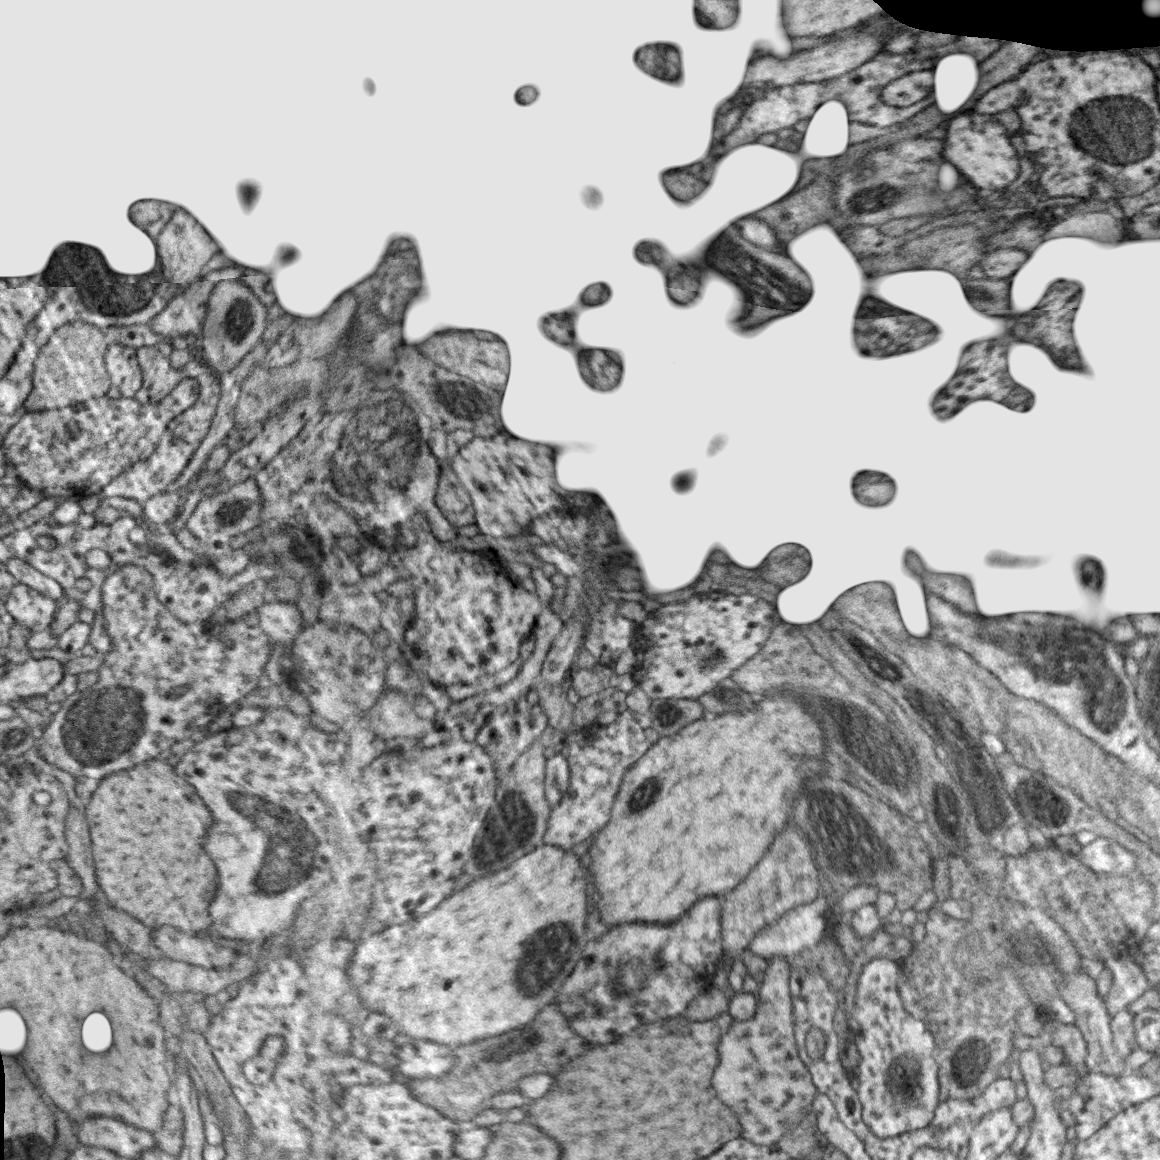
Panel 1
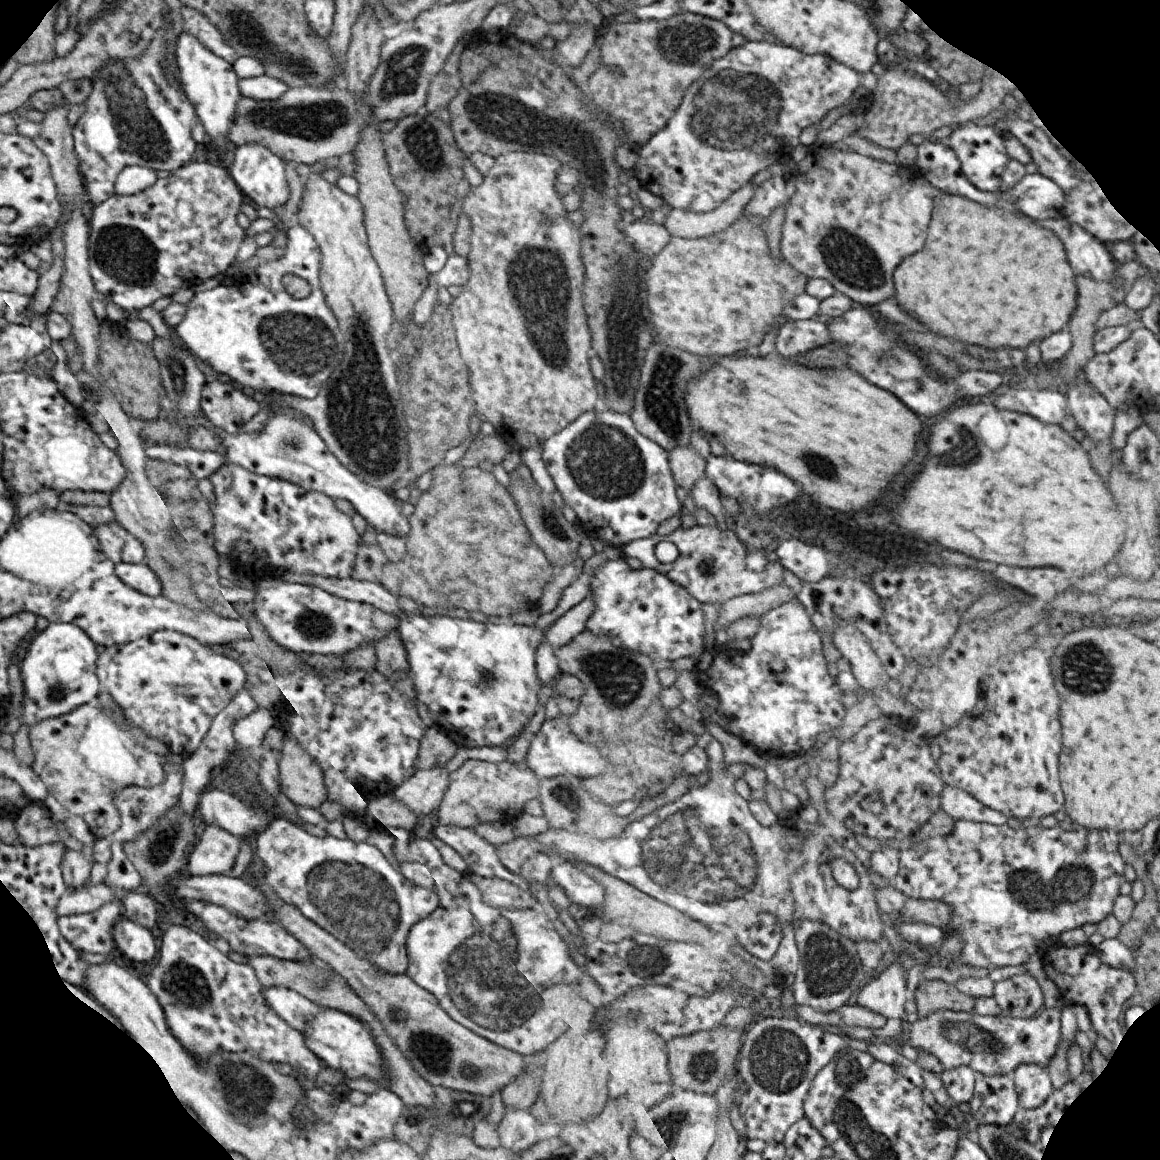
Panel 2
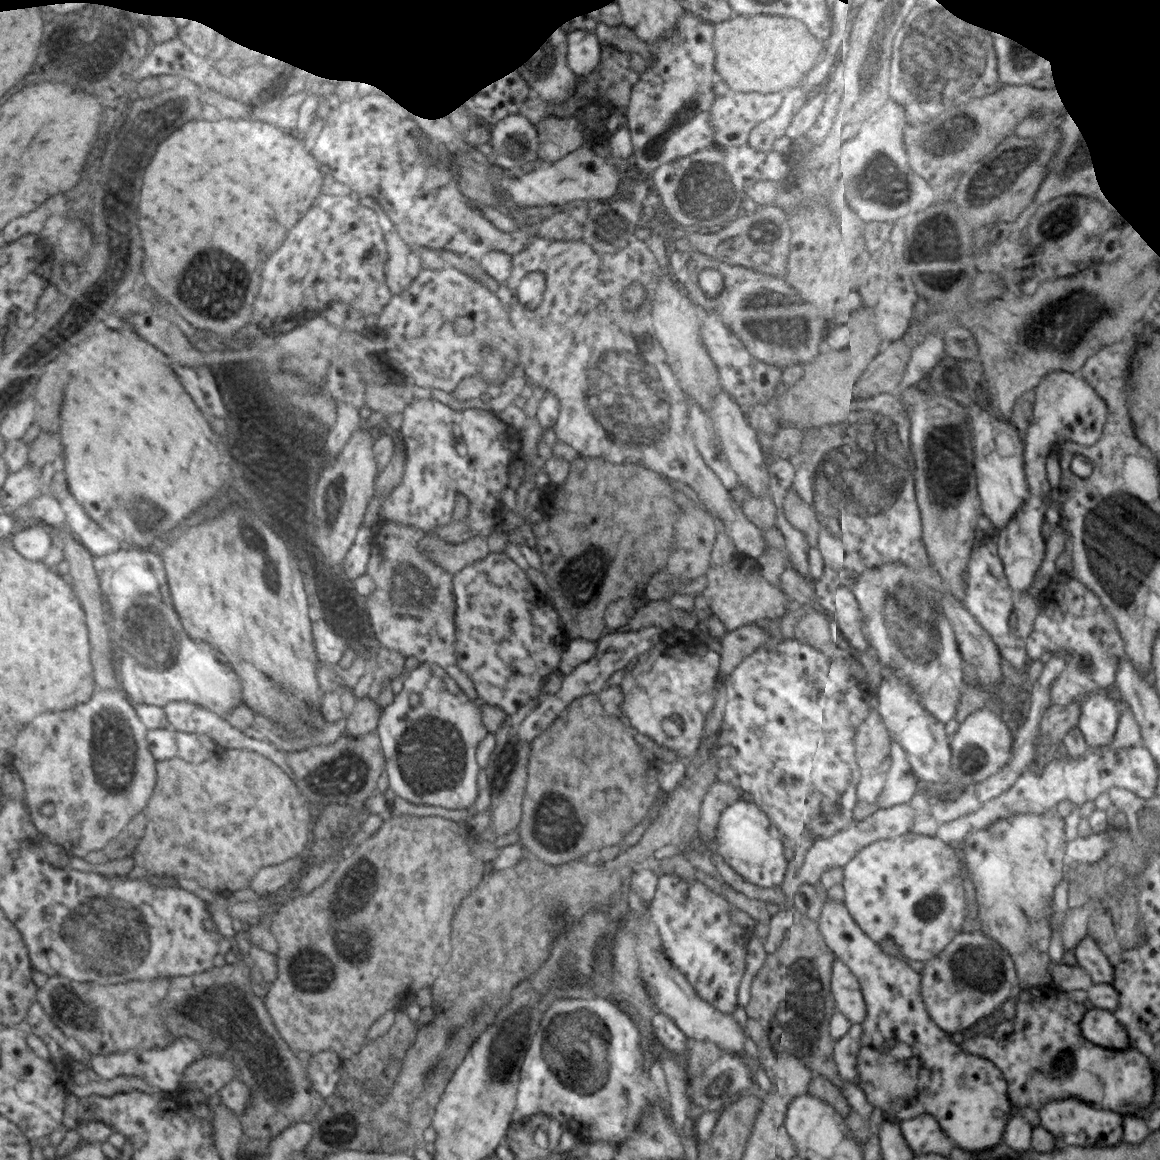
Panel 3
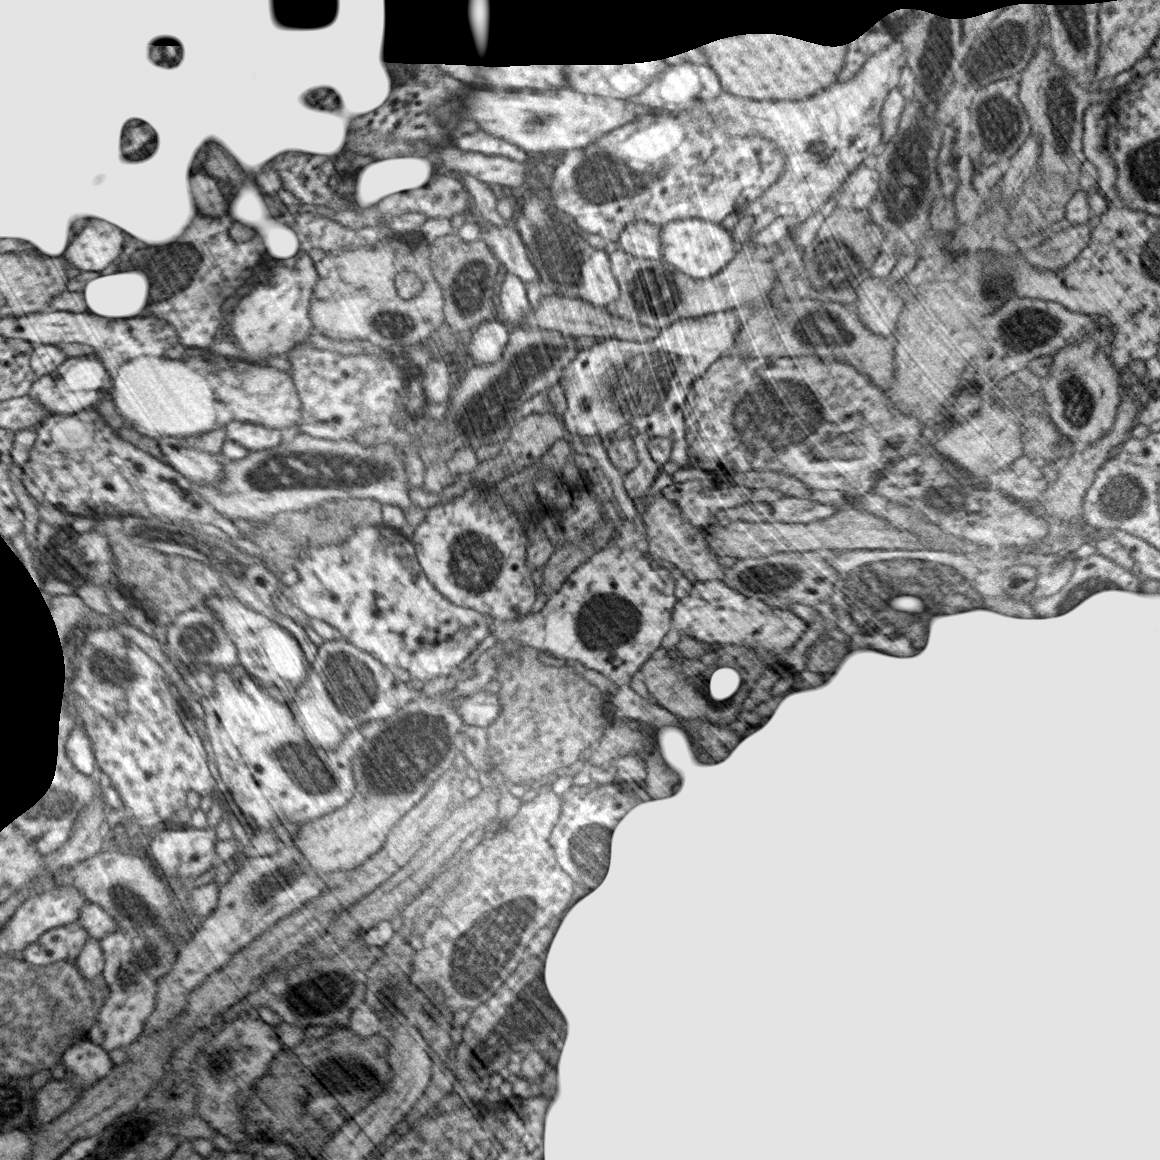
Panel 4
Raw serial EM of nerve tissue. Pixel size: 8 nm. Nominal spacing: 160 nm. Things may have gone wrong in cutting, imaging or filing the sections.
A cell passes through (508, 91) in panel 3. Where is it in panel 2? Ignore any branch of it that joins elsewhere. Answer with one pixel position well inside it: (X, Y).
(1019, 996)

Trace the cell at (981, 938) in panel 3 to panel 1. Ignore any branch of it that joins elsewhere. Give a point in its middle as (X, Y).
(976, 149)

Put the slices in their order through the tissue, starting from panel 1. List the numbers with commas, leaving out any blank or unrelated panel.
1, 4, 2, 3

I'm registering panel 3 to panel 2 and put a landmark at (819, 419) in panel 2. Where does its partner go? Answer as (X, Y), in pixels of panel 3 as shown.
(242, 641)

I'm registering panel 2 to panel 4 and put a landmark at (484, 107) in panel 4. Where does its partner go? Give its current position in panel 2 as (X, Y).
(59, 956)

